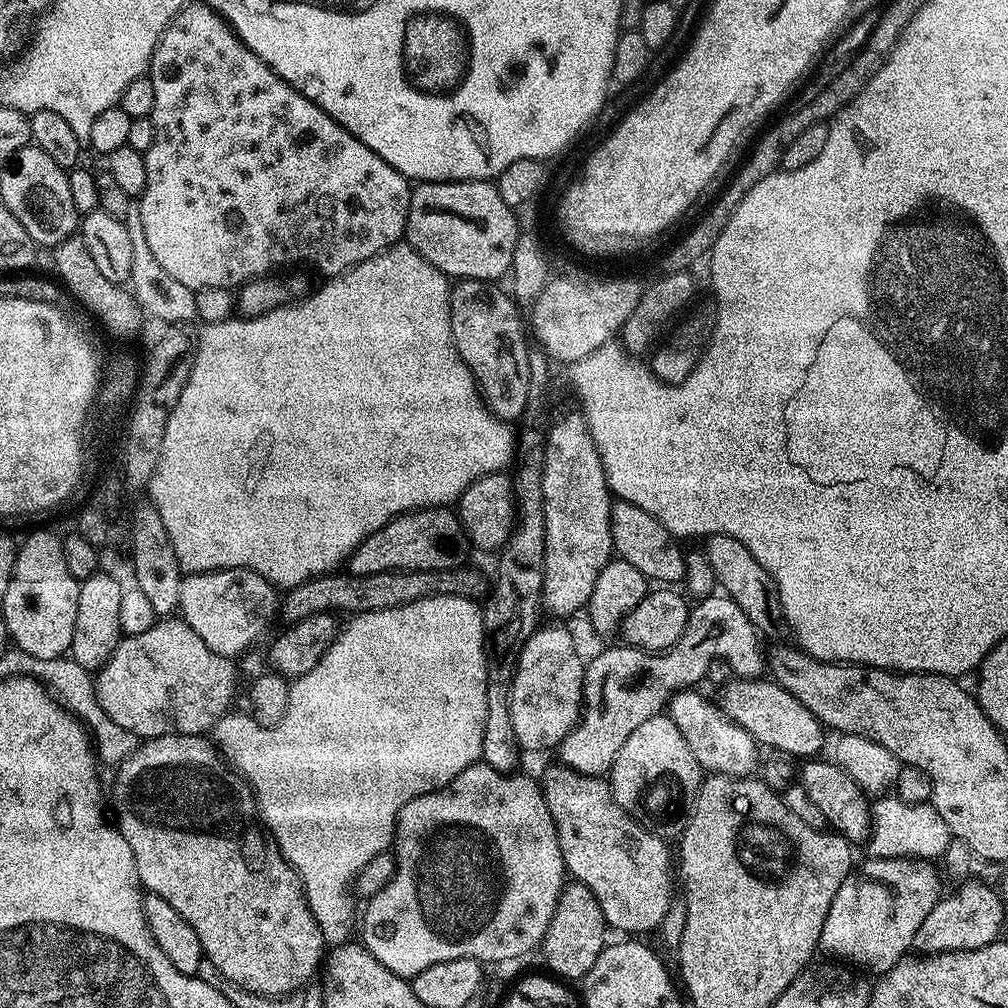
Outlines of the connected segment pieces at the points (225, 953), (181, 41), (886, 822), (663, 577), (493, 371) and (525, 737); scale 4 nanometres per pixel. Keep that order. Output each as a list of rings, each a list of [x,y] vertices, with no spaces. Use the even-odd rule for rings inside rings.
[[[203,735],[199,736],[153,736],[145,739],[143,742],[137,743],[134,751],[125,759],[120,761],[118,767],[115,769],[116,781],[112,784],[112,808],[116,811],[114,816],[114,823],[119,828],[122,838],[126,838],[126,842],[130,842],[130,850],[134,854],[134,866],[138,870],[138,878],[141,885],[148,892],[158,894],[158,898],[166,898],[166,902],[170,902],[170,906],[174,906],[174,910],[178,910],[178,914],[182,914],[182,918],[186,918],[186,922],[190,922],[190,926],[194,926],[194,934],[198,934],[198,942],[202,942],[202,950],[204,951],[204,959],[207,963],[215,966],[218,974],[222,974],[222,978],[229,980],[231,984],[237,984],[242,990],[253,992],[259,996],[279,996],[281,998],[289,995],[299,993],[300,987],[311,978],[312,975],[317,975],[318,969],[321,967],[322,959],[326,954],[326,947],[324,948],[324,936],[326,936],[325,929],[320,927],[319,922],[314,918],[314,914],[308,905],[308,899],[304,893],[304,883],[300,881],[300,876],[288,864],[288,860],[280,852],[280,847],[270,839],[269,833],[261,827],[262,821],[260,813],[256,807],[256,794],[252,790],[252,785],[228,763],[221,755],[220,749],[216,747],[211,739],[205,738]]]
[[[207,2],[185,3],[170,21],[166,31],[160,35],[160,41],[156,43],[150,75],[154,82],[154,110],[151,114],[154,142],[150,150],[144,153],[146,186],[138,198],[138,207],[142,218],[142,231],[146,233],[146,243],[150,245],[150,251],[165,268],[166,274],[178,278],[182,286],[189,290],[204,287],[236,290],[250,280],[265,276],[273,270],[280,270],[276,268],[282,267],[283,264],[296,264],[299,260],[313,264],[321,272],[321,277],[341,276],[354,265],[366,262],[366,258],[374,258],[405,239],[412,197],[408,177],[394,170],[394,166],[374,154],[370,146],[366,146],[358,137],[344,129],[335,116],[326,114],[317,104],[310,102],[310,98],[290,87],[275,70],[266,66],[266,62],[262,62],[262,58],[258,58],[258,54],[251,52],[236,37],[236,31]]]
[[[888,794],[885,800],[871,805],[872,835],[866,841],[873,857],[894,859],[896,857],[940,858],[943,857],[950,839],[946,822],[931,803],[907,804],[896,795]]]
[[[617,499],[610,510],[610,534],[612,535],[612,547],[615,555],[621,560],[630,562],[650,582],[659,582],[664,586],[672,586],[684,579],[684,558],[685,553],[680,552],[681,541],[671,536],[646,510],[634,506],[628,500]],[[660,580],[660,581],[656,581]]]
[[[456,280],[451,285],[448,305],[450,306],[450,322],[452,337],[456,349],[460,352],[462,362],[472,372],[473,381],[480,389],[485,404],[490,411],[505,422],[516,422],[523,417],[524,407],[528,405],[530,390],[530,358],[528,357],[529,341],[524,341],[526,324],[520,321],[517,301],[507,291],[500,289],[499,283],[490,280]]]
[[[540,626],[528,640],[525,640],[510,694],[510,718],[514,722],[514,734],[518,734],[518,742],[525,753],[544,752],[547,748],[555,749],[580,723],[584,703],[585,667],[585,657],[580,657],[575,638],[564,628]]]

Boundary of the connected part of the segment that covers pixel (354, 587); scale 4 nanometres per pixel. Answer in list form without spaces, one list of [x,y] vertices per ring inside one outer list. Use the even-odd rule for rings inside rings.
[[[457,569],[446,571],[412,571],[395,572],[382,571],[378,574],[353,576],[343,572],[329,573],[327,576],[317,576],[312,580],[289,589],[278,606],[278,620],[281,625],[297,624],[302,618],[314,613],[339,612],[338,610],[355,614],[357,612],[372,612],[374,609],[396,608],[403,604],[426,596],[464,595],[469,599],[479,599],[485,595],[485,582],[474,570],[464,573]],[[484,592],[484,593],[483,593]],[[285,596],[285,598],[284,598]]]

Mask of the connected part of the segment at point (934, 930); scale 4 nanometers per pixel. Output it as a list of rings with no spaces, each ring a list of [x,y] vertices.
[[[973,878],[961,883],[957,892],[952,892],[939,899],[930,914],[922,921],[913,945],[921,953],[953,952],[967,948],[981,948],[995,944],[1001,939],[1000,927],[1004,924],[1006,905],[1000,901],[1000,893],[991,883]]]

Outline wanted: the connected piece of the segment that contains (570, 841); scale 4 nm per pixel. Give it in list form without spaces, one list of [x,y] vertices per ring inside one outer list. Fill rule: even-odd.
[[[559,766],[560,768],[548,768],[544,772],[544,780],[542,779],[542,789],[546,798],[546,806],[550,810],[550,818],[554,818],[554,826],[558,834],[558,846],[562,850],[562,858],[567,875],[573,881],[585,884],[594,894],[594,898],[598,898],[598,906],[604,915],[605,925],[609,929],[617,928],[620,934],[640,934],[636,932],[646,932],[650,928],[659,929],[663,925],[664,917],[668,915],[673,907],[672,901],[672,868],[674,872],[674,860],[668,857],[669,845],[654,833],[649,832],[639,820],[635,820],[626,810],[622,810],[622,806],[618,806],[618,802],[612,797],[612,786],[607,779],[598,776],[587,776],[582,772],[576,772],[575,769],[567,766]]]

